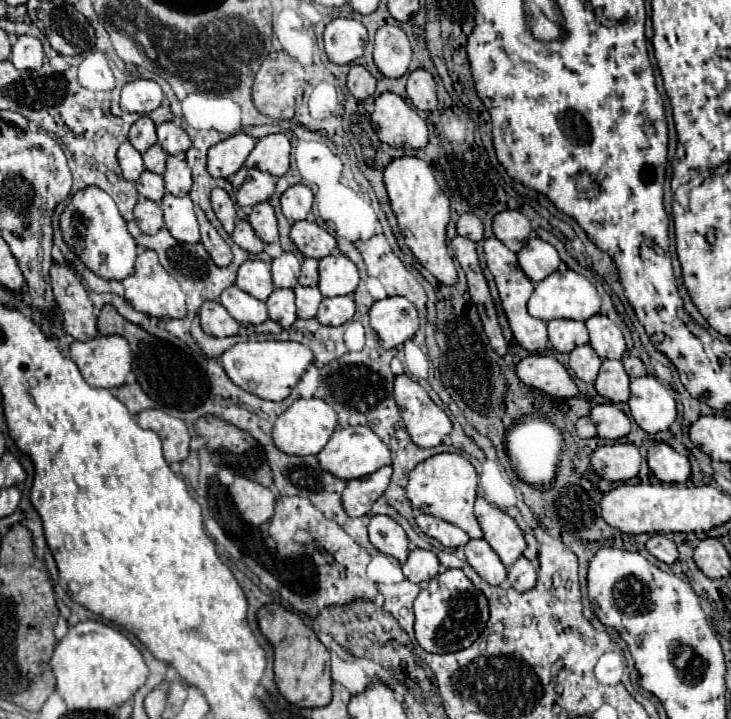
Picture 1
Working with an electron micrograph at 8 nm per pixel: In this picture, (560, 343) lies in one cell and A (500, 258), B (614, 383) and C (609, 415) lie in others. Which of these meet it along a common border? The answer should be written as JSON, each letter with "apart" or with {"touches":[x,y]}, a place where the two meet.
{"A":{"touches":[547,335]},"B":"apart","C":"apart"}

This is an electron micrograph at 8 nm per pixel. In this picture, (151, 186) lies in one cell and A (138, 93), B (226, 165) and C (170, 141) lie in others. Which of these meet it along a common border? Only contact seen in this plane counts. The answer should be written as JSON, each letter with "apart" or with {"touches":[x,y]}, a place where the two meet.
{"A":"apart","B":"apart","C":"apart"}

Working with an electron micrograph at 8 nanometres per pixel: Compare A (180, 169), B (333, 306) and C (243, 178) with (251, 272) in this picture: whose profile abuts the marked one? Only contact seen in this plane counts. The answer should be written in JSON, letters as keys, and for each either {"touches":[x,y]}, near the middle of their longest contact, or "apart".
{"A":"apart","B":"apart","C":"apart"}

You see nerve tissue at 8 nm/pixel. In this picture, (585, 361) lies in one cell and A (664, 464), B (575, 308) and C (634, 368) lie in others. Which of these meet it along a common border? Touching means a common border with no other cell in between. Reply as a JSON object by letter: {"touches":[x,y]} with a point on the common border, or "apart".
{"A":"apart","B":"apart","C":"apart"}

